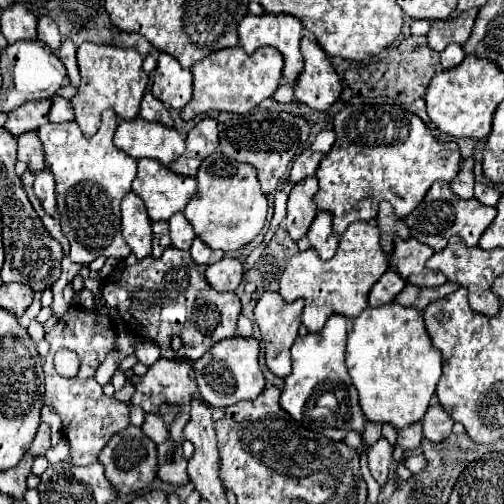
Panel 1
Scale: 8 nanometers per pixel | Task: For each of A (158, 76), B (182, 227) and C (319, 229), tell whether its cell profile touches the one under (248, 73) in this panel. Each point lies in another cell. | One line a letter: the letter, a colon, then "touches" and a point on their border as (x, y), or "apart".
A: touches (192, 90)
B: apart
C: apart

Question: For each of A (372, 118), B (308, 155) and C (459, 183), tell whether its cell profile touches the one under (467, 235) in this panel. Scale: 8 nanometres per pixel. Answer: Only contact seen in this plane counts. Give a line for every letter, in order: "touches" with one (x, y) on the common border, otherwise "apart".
A: touches (425, 194)
B: apart
C: touches (457, 195)

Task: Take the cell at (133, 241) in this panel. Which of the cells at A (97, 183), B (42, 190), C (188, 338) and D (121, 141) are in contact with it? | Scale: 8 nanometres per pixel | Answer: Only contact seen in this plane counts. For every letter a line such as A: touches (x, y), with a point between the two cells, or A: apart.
A: touches (120, 223)
B: apart
C: touches (138, 257)
D: apart

